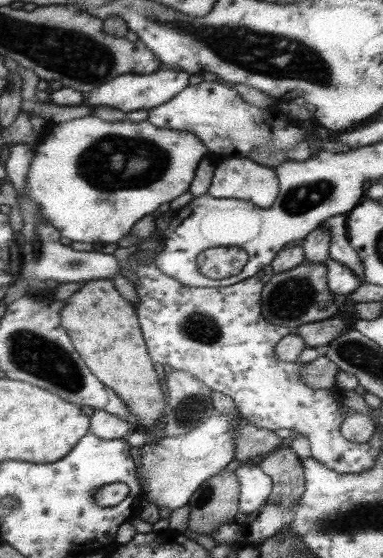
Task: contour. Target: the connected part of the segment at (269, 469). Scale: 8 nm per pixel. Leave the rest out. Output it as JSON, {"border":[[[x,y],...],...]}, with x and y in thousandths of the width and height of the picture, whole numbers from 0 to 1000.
{"border":[[[734,801],[668,828],[708,855],[713,876],[692,901],[760,907],[796,880],[789,824],[760,801]]]}

